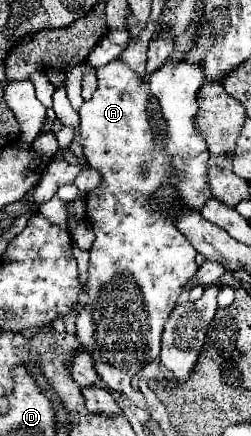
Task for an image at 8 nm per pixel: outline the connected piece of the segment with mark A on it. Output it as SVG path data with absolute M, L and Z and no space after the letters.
M114 58L110 60L106 66L100 66L96 68L96 78L98 78L98 88L96 92L92 94L92 98L88 102L84 102L80 108L78 108L78 114L80 114L80 146L82 146L82 152L84 152L84 158L86 162L100 172L102 180L100 184L90 190L86 194L86 220L90 222L90 226L94 228L94 234L96 234L96 240L94 240L94 246L90 248L90 268L88 268L88 298L90 302L86 304L86 308L78 314L78 340L80 344L86 348L86 352L94 358L94 366L98 368L98 376L102 376L102 382L108 390L112 392L120 392L120 394L126 394L132 390L132 378L138 370L142 370L148 362L152 362L154 358L158 358L158 348L160 348L160 336L162 336L162 324L166 322L166 316L170 316L172 308L176 306L176 300L182 292L182 288L194 278L198 266L196 266L196 250L194 246L186 240L186 236L174 226L174 218L166 212L162 212L158 208L158 204L154 204L154 192L160 188L160 186L174 186L176 192L178 192L178 198L176 198L176 208L182 210L182 208L188 208L188 210L196 210L200 212L204 202L212 196L210 192L210 186L208 186L208 178L206 178L206 172L208 172L208 146L206 146L206 140L202 140L202 136L198 134L198 130L194 128L194 116L198 114L198 90L200 86L204 84L202 80L202 64L182 64L182 62L176 62L176 64L164 64L160 70L152 72L146 80L140 80L140 76L130 70L126 66L124 60L120 58Z

